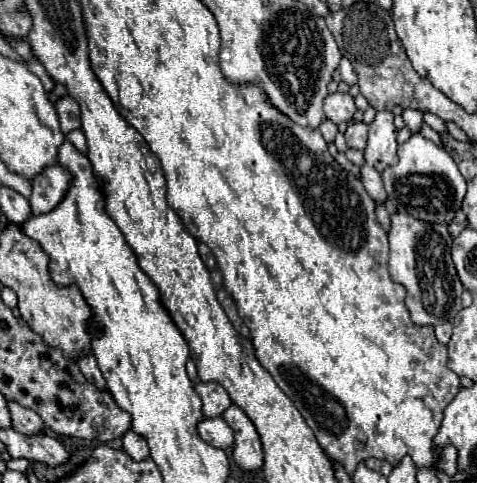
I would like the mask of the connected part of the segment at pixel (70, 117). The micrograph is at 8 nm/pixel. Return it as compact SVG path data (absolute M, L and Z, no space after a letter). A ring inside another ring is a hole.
M61 96L55 100L55 108L59 112L59 120L61 120L61 130L63 134L69 134L75 128L81 128L81 120L79 120L79 104L71 98L71 96Z

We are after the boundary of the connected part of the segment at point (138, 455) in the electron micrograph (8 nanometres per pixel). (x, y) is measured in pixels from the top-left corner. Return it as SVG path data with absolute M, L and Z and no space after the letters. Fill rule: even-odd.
M133 430L125 432L123 436L123 450L135 460L135 462L141 462L143 458L149 458L149 446L145 442L143 436L135 434Z

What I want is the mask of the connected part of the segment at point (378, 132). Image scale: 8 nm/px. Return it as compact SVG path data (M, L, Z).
M383 110L377 112L373 124L369 126L369 140L365 148L365 162L377 172L397 162L397 130L393 124L393 114Z

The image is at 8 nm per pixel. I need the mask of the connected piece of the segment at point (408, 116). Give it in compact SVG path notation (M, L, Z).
M405 108L403 110L403 120L407 124L407 128L417 134L421 130L421 124L423 124L423 114L419 110L413 110L413 108Z

